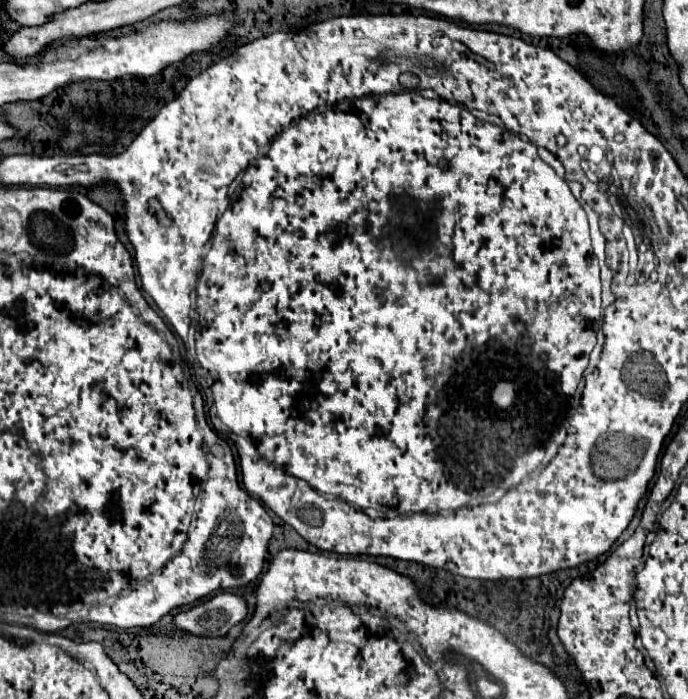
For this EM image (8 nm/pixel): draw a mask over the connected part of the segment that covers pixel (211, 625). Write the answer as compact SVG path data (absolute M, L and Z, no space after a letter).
M221 592L189 610L175 614L173 624L195 636L225 636L231 626L247 616L243 598Z

